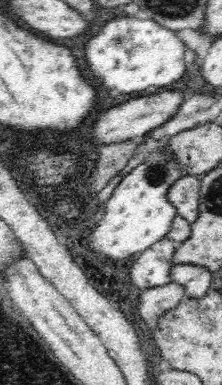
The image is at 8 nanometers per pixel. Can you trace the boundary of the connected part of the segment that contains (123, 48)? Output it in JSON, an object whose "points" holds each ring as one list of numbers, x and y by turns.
{"points":[[115,18,101,26,83,48,81,62,85,74,93,84,101,84,107,90,119,90,121,94,143,92,151,86,167,86,183,78,185,74,185,44,173,33,151,19]]}

